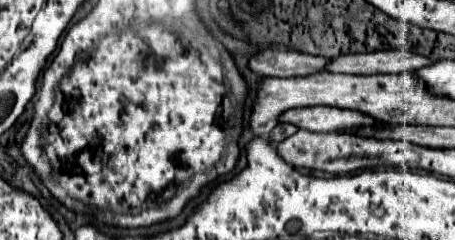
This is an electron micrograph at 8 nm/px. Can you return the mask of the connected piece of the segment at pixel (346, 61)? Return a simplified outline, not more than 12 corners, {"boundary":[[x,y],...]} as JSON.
{"boundary":[[407,49],[341,55],[327,71],[417,71],[435,61]]}

